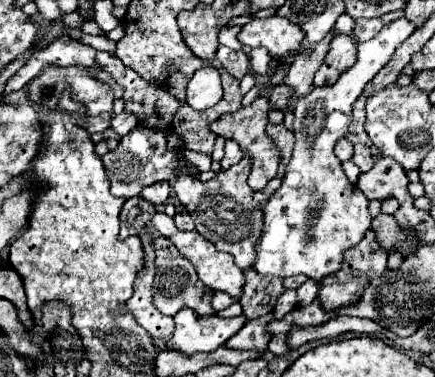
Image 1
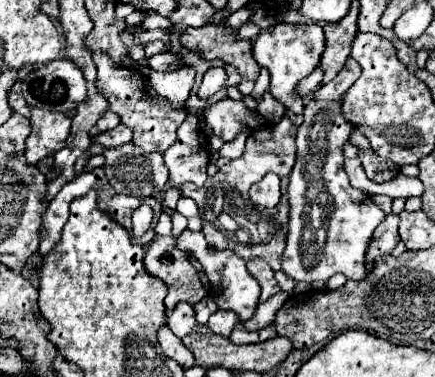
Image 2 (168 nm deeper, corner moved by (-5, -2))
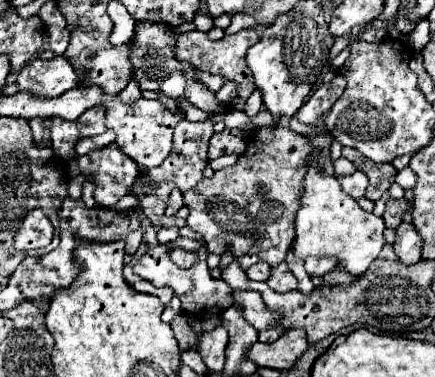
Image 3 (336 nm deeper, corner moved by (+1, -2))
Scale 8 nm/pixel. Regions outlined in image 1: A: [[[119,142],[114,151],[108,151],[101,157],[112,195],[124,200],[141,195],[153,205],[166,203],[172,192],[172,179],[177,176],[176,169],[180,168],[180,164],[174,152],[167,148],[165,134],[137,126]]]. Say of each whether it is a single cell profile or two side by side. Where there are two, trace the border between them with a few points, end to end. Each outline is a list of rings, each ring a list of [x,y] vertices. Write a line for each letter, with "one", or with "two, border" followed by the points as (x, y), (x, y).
A: two, border (171, 181), (158, 180), (153, 182), (147, 185), (140, 192), (141, 194)

